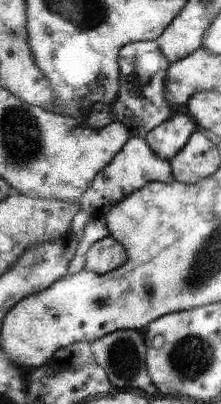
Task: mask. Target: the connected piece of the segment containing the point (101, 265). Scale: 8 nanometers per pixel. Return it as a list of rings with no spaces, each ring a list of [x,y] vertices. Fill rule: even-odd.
[[[111,235],[96,242],[88,251],[84,270],[100,274],[116,270],[128,260],[123,244]]]

